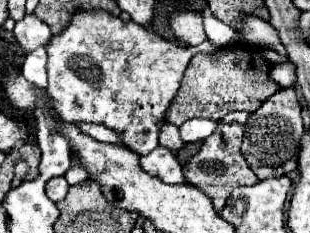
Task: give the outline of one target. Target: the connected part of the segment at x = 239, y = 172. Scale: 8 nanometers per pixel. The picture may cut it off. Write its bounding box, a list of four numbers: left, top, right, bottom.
[184,121,258,213]

